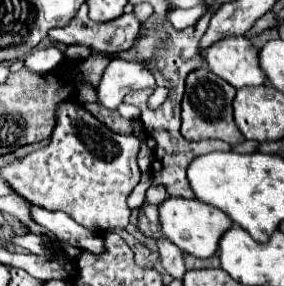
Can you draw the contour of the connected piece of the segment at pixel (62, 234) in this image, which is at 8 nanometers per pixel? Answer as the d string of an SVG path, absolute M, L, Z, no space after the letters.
M29 206L33 222L43 226L45 230L53 232L57 240L67 242L71 246L89 250L89 252L103 252L103 236L97 232L91 232L87 228L81 228L73 218L65 216L63 212L49 212L39 206Z

